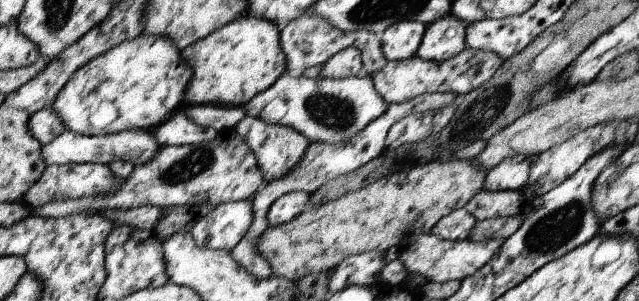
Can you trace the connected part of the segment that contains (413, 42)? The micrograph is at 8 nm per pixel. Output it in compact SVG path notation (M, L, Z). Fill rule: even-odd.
M403 21L388 26L379 34L385 58L398 61L415 56L425 31L426 24L419 21Z

